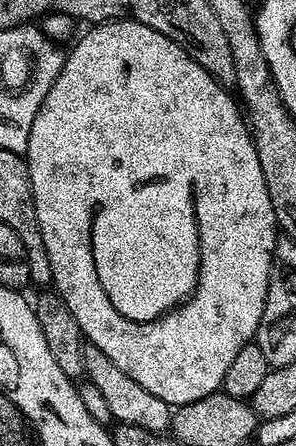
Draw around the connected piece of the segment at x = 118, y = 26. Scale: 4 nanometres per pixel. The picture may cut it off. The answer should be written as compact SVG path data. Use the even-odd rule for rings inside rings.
M116 19L114 23L98 23L90 26L88 30L89 32L74 45L73 52L70 50L66 54L65 64L59 77L55 77L39 113L35 113L35 125L31 125L31 137L23 153L25 164L28 165L31 173L31 193L35 201L35 217L39 217L39 233L43 233L43 245L47 245L47 261L51 261L53 278L51 287L61 298L63 305L71 309L71 317L79 321L82 335L92 346L107 353L107 357L111 357L111 361L119 365L119 369L123 369L123 373L127 373L131 381L139 381L139 385L143 385L147 393L155 393L155 397L159 397L174 408L179 408L185 403L191 403L222 390L231 361L239 354L239 349L243 349L243 345L254 342L257 326L263 317L263 309L267 301L271 266L270 244L260 243L257 239L251 240L250 243L217 243L216 237L213 236L213 227L221 227L224 223L242 223L245 227L250 226L251 234L257 235L261 231L257 223L272 216L273 206L269 203L265 178L257 173L260 172L261 166L246 116L238 100L217 83L215 77L211 77L211 73L203 69L203 65L196 63L178 43L163 37L163 33L155 33L155 29L147 25L139 25L130 19ZM232 155L238 155L253 170L250 179L245 171L239 172L237 179L233 175L225 175L225 171L233 171L237 167L236 161L229 159ZM160 258L166 258L167 266L177 266L181 270L181 276L170 281L165 295L161 295L160 281L153 279L165 271L165 263Z

